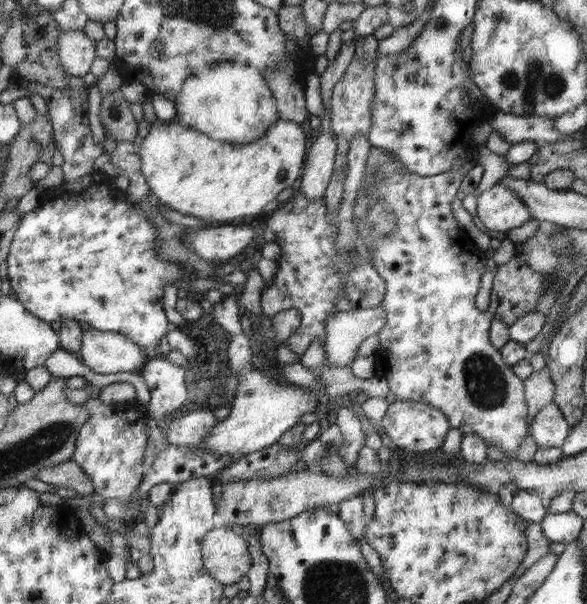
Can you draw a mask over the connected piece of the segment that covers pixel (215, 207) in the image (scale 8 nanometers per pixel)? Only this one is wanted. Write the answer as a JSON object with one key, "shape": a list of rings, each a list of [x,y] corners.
{"shape":[[[278,119],[258,140],[246,144],[218,143],[215,139],[190,131],[176,121],[156,120],[146,137],[142,139],[138,155],[140,171],[146,176],[150,191],[167,207],[184,215],[193,215],[203,221],[203,226],[232,223],[236,217],[256,215],[268,205],[280,191],[288,189],[302,171],[306,153],[306,133],[298,123]]]}

